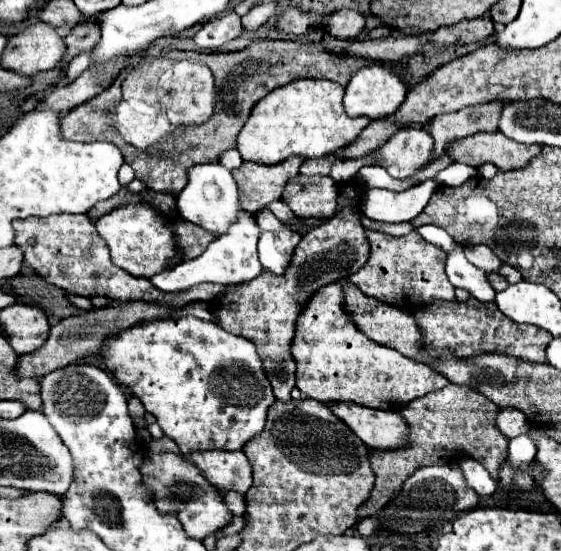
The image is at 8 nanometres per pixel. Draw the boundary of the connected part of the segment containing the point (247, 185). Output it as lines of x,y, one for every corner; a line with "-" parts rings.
289,158
281,166
257,166
255,162
243,162
237,170
231,170
237,182
241,208
247,212
259,212
269,202
279,200
289,178
299,174
301,158

